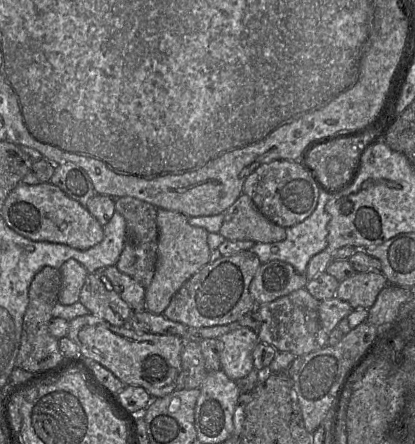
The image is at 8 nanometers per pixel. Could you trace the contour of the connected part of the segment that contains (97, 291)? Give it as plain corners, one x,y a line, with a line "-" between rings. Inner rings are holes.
88,273
82,286
79,296
79,302
82,303
91,314
94,314
113,326
124,326
124,321
110,306
106,286
101,279

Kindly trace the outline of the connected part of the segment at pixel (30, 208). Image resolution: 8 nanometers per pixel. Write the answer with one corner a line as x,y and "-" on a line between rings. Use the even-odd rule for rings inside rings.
20,182
7,196
1,216
16,233
33,241
64,244
87,250
104,237
103,226
76,200
50,182
27,185

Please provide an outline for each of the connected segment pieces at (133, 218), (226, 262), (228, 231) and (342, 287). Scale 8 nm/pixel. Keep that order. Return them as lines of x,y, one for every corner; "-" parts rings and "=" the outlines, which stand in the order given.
129,196
114,200
115,211
125,219
124,247
115,266
119,271
127,274
146,289
153,279
157,263
157,208
145,201
=
250,250
222,255
204,265
182,285
172,297
163,315
189,328
237,324
246,313
257,309
249,287
260,265
257,255
=
241,194
224,212
219,234
226,240
273,243
286,237
286,229
268,219
249,196
=
355,272
339,282
335,297
349,303
354,310
369,309
387,284
382,272

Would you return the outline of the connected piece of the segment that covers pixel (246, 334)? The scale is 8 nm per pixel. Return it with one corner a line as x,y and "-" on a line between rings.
235,326
219,338
222,342
220,363
231,380
247,376
254,368
252,353
259,339
257,333
243,326

